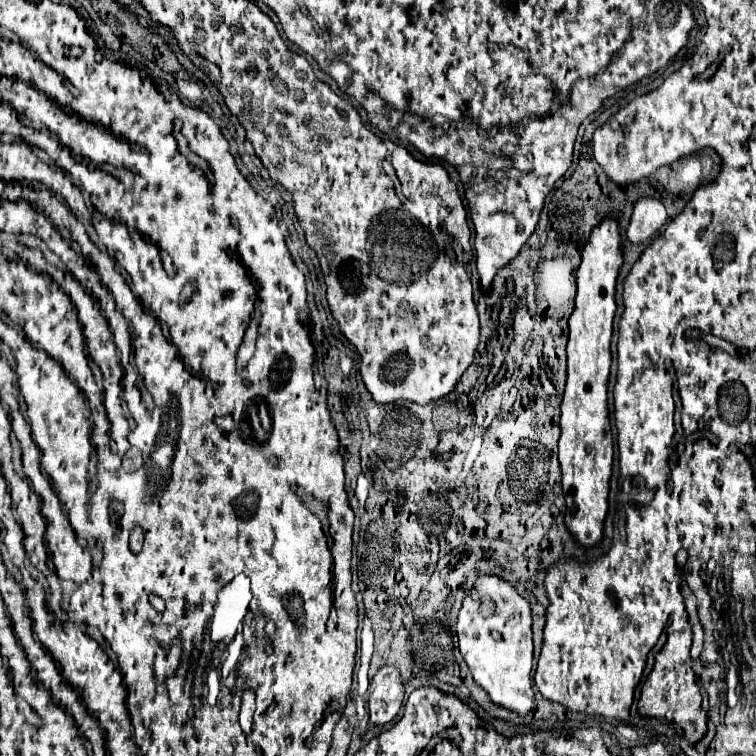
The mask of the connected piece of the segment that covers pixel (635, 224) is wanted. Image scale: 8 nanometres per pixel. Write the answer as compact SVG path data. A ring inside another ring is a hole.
M639 197L635 201L635 209L631 215L631 223L627 229L627 239L631 243L639 243L643 239L651 239L657 229L667 221L665 205L653 197Z

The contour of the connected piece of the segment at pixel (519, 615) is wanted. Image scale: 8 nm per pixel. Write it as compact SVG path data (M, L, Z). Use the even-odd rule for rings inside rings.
M495 575L477 579L465 597L457 619L457 638L463 659L473 671L473 679L481 685L489 699L503 709L527 715L535 707L535 691L531 685L533 639L531 639L531 605L513 585Z

